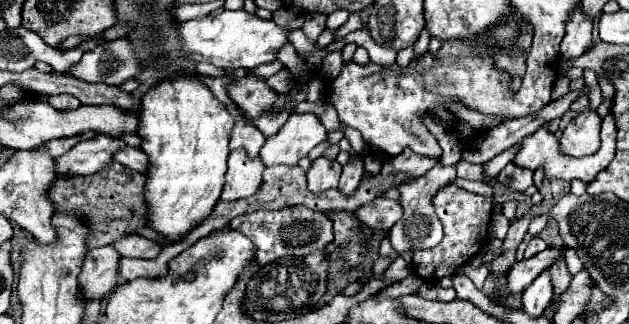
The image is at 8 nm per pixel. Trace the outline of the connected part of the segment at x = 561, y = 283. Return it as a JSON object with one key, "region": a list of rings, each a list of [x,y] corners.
{"region":[[[561,258],[557,260],[557,264],[553,264],[553,268],[549,268],[551,272],[551,280],[553,280],[553,290],[555,290],[555,296],[563,294],[567,288],[569,288],[569,282],[571,282],[571,274],[567,270],[567,262]]]}

